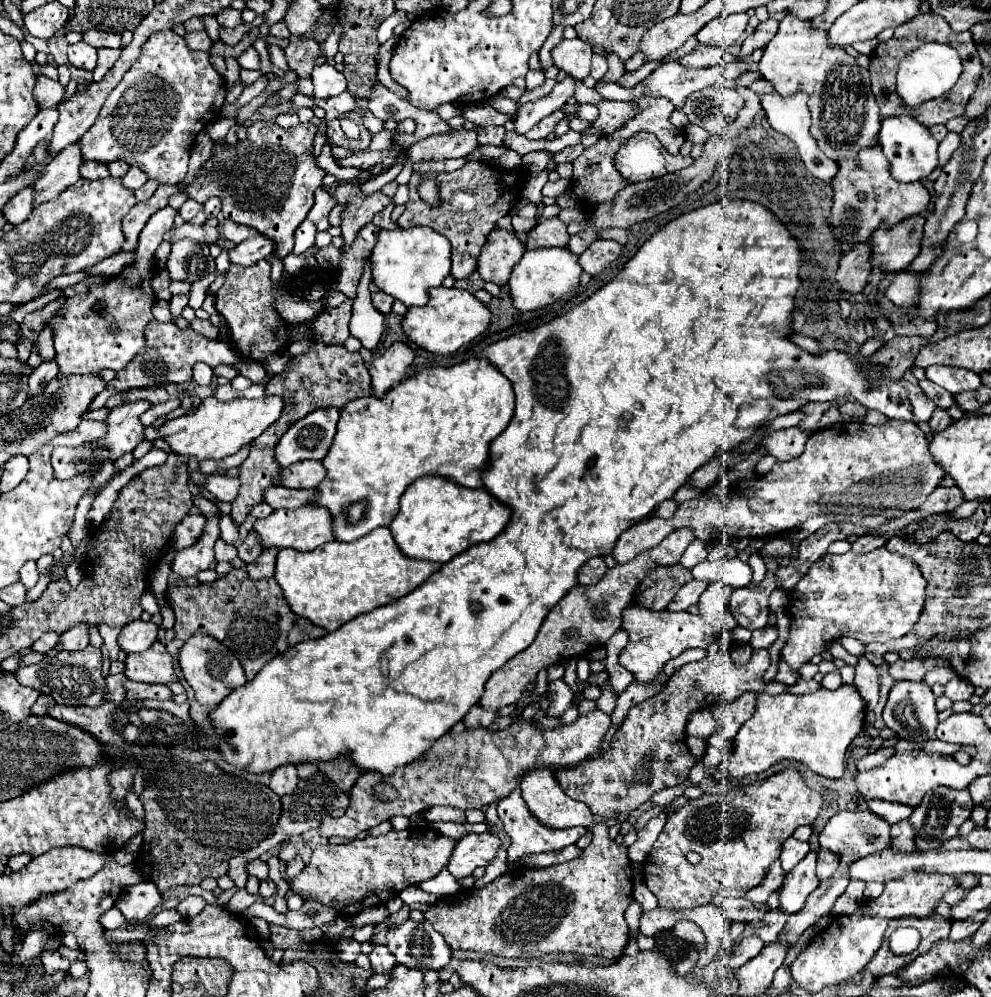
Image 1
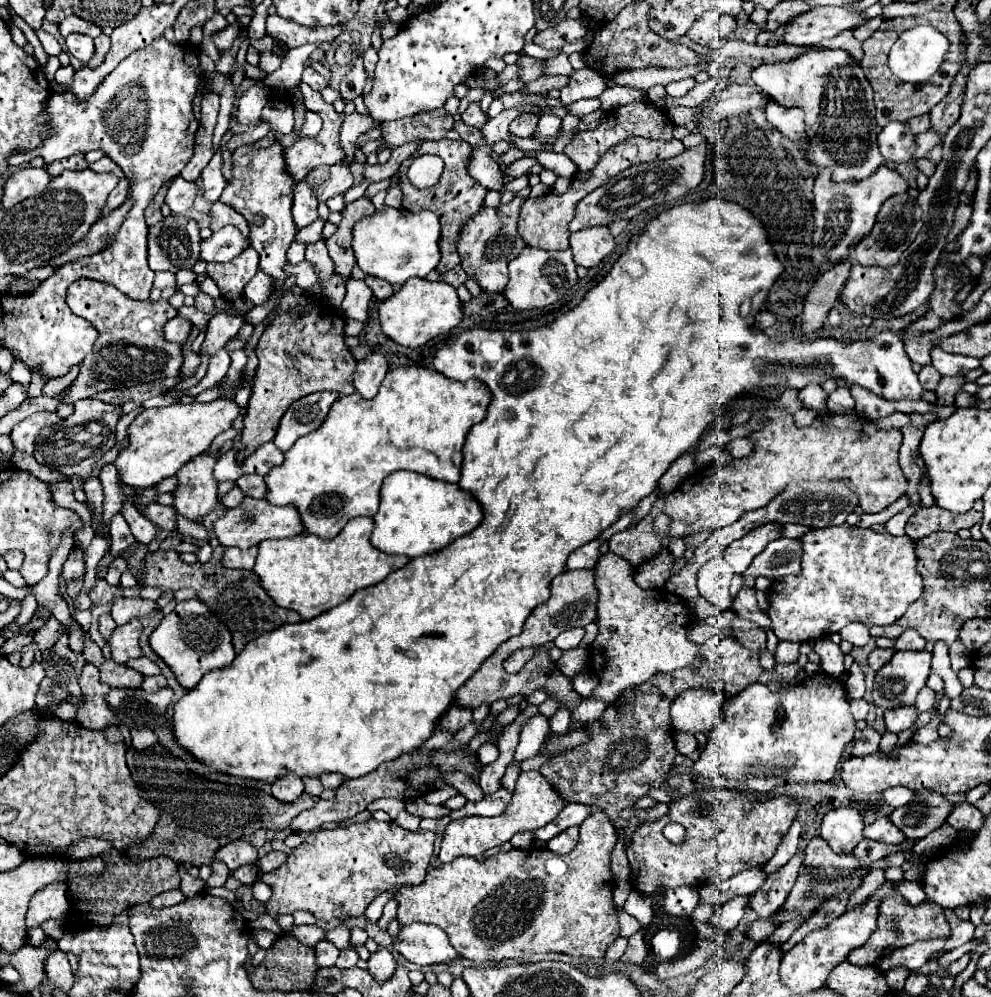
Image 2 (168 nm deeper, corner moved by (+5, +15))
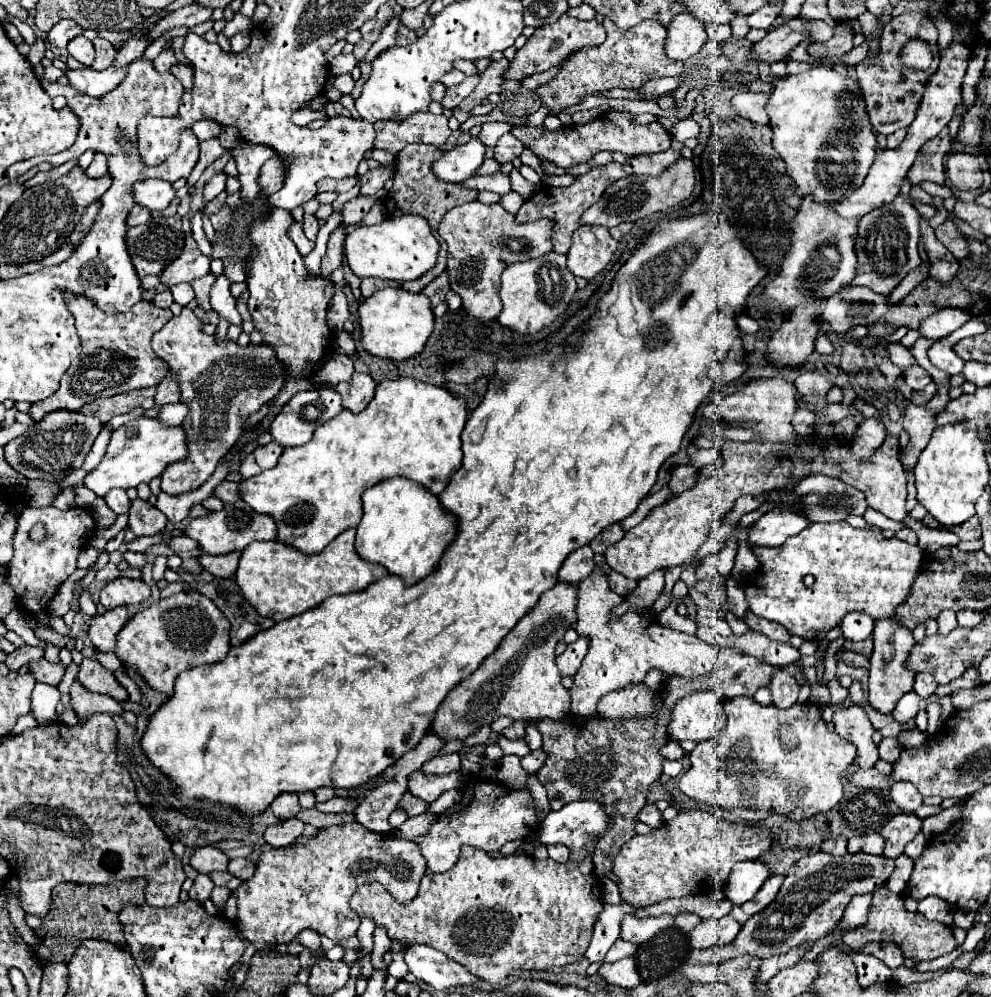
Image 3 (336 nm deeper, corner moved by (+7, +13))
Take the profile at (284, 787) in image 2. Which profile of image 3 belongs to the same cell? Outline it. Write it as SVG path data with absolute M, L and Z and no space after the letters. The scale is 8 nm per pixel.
M283 792L281 796L277 796L271 804L271 810L273 814L279 818L279 820L287 820L287 818L293 818L301 808L299 808L299 798L297 794L293 792Z

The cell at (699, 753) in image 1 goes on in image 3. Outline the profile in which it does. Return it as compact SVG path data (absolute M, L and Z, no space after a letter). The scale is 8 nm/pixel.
M669 740L669 742L661 748L661 756L663 756L663 758L669 758L669 760L681 760L681 758L685 756L685 750L681 748L679 742Z

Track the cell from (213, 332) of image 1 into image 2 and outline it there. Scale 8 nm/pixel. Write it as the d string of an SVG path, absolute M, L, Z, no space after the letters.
M199 292L195 296L195 308L201 310L201 312L211 312L213 310L213 298L209 294L205 294L205 292Z

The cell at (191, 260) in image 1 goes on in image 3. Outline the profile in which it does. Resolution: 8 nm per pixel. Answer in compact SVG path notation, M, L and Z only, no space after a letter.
M177 214L157 216L143 226L131 228L127 242L141 278L161 274L183 252L185 232L181 230L181 218Z

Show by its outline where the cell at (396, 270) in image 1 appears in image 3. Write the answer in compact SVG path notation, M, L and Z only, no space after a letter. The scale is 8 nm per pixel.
M403 214L397 218L387 218L375 226L361 226L347 234L345 254L347 264L359 278L381 278L381 280L417 280L437 262L439 242L435 240L429 222L415 214Z

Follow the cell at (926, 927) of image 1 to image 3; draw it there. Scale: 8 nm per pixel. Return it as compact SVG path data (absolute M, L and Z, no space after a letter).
M881 886L881 890L875 892L869 920L865 922L865 926L849 932L843 938L843 944L853 952L859 952L869 942L893 942L901 948L903 956L911 958L911 960L933 960L937 956L949 954L957 946L953 930L949 926L945 926L937 920L927 920L921 912L905 910L901 896L889 892L885 886Z

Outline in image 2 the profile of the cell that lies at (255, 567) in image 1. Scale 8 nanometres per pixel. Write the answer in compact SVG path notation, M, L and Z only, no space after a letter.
M227 548L223 552L221 564L225 568L241 568L241 570L251 570L255 564L255 556L257 556L257 548L249 548L249 550L241 550L241 548Z

